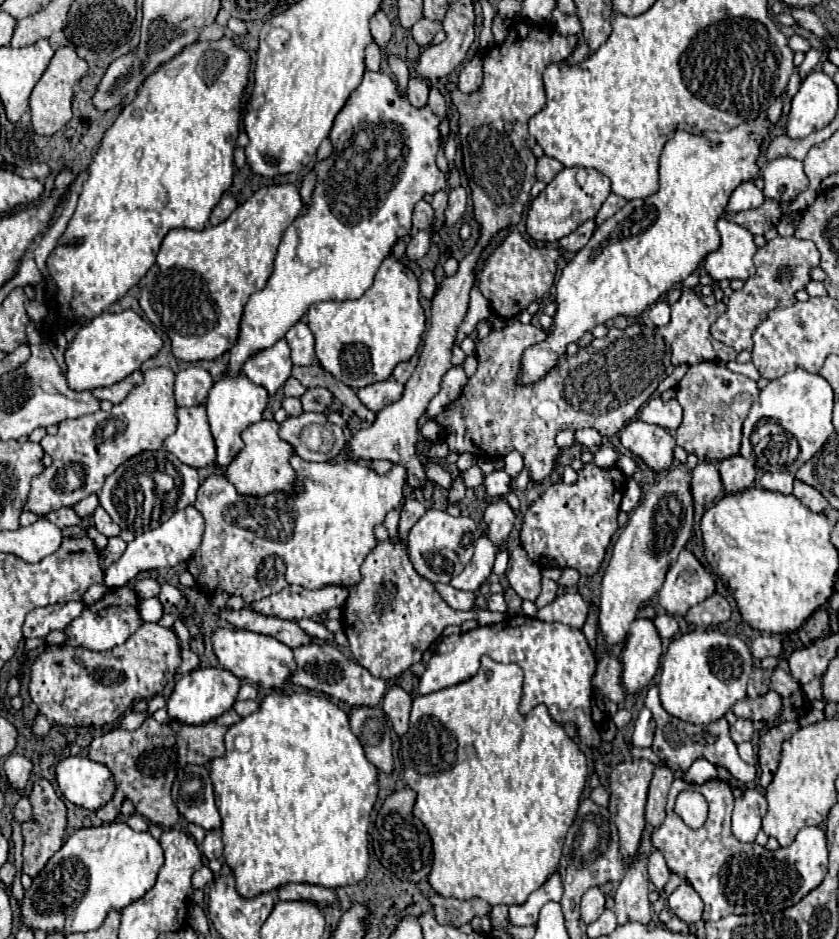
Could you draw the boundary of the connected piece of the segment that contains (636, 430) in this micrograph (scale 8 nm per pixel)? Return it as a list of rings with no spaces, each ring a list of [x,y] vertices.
[[[640,419],[630,421],[620,433],[620,441],[626,449],[638,455],[654,473],[668,469],[674,461],[676,443],[668,435],[668,431],[658,425],[644,423]]]

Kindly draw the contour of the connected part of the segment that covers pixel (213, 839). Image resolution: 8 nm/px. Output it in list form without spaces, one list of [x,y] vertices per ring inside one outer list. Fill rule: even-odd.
[[[212,829],[206,833],[204,841],[202,841],[202,853],[206,859],[220,859],[222,857],[222,837],[220,837],[220,829]]]

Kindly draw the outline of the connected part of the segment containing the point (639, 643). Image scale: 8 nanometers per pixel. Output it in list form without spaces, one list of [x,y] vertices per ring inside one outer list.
[[[636,619],[622,651],[622,683],[628,693],[646,687],[658,671],[662,641],[652,619]]]

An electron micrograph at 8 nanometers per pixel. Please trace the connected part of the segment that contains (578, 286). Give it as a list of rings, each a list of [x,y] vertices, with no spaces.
[[[760,115],[752,123],[740,125],[726,133],[706,133],[690,135],[678,131],[662,149],[660,155],[660,189],[656,195],[642,201],[628,201],[616,215],[606,219],[596,227],[588,245],[582,247],[572,261],[564,267],[556,283],[556,313],[552,333],[546,335],[542,343],[528,347],[522,353],[520,371],[516,375],[516,385],[532,385],[542,381],[552,369],[556,369],[558,359],[566,353],[570,343],[592,331],[596,325],[606,323],[618,315],[638,317],[646,307],[656,303],[666,291],[676,283],[682,283],[698,263],[712,251],[720,247],[720,235],[716,229],[718,217],[724,213],[730,193],[744,181],[750,181],[758,173],[756,157],[760,155],[760,145],[772,131],[770,121]]]

